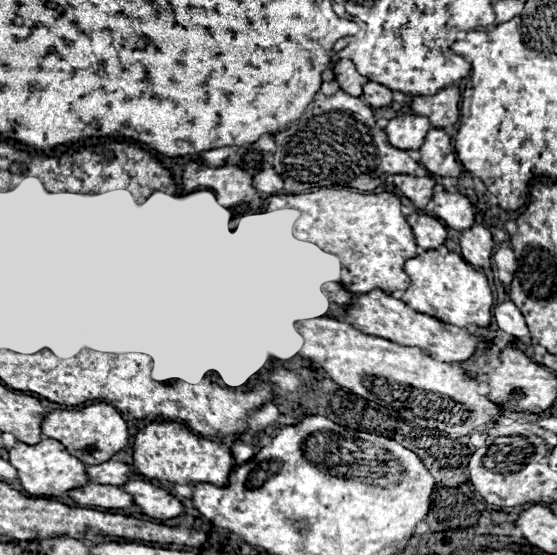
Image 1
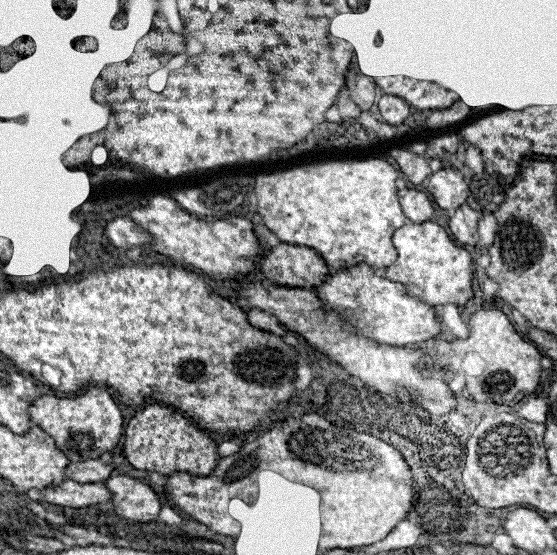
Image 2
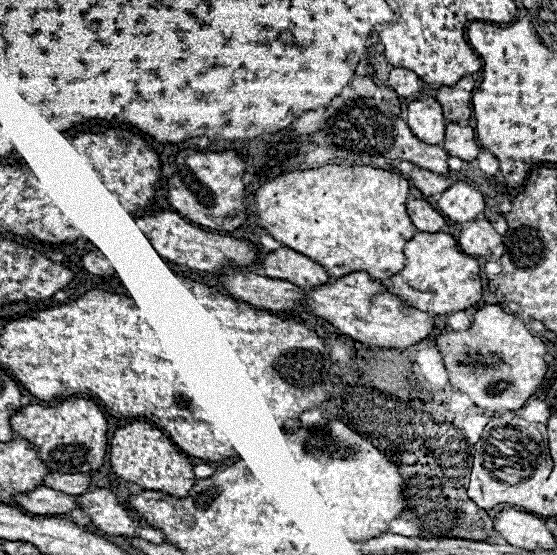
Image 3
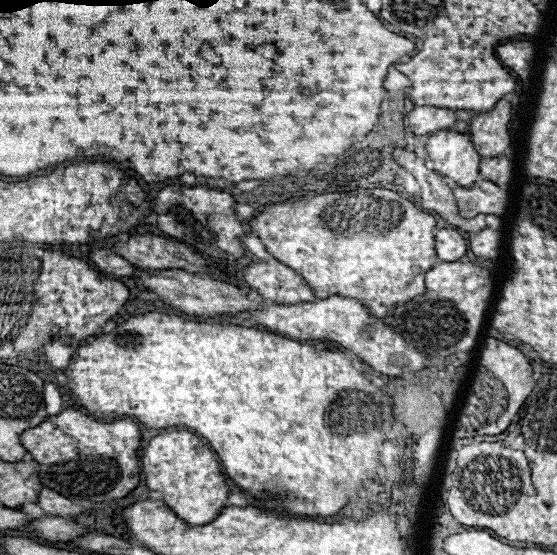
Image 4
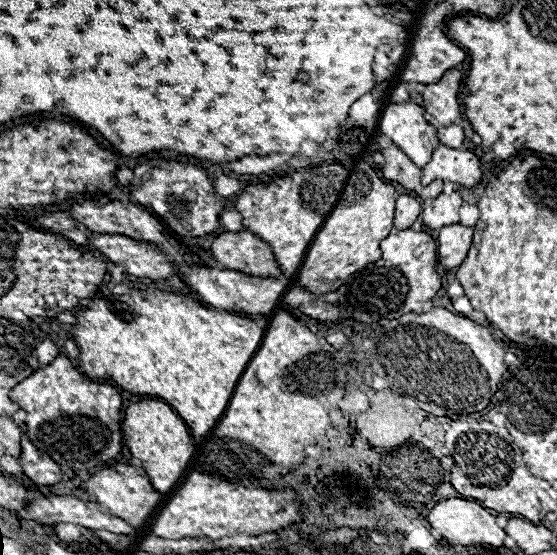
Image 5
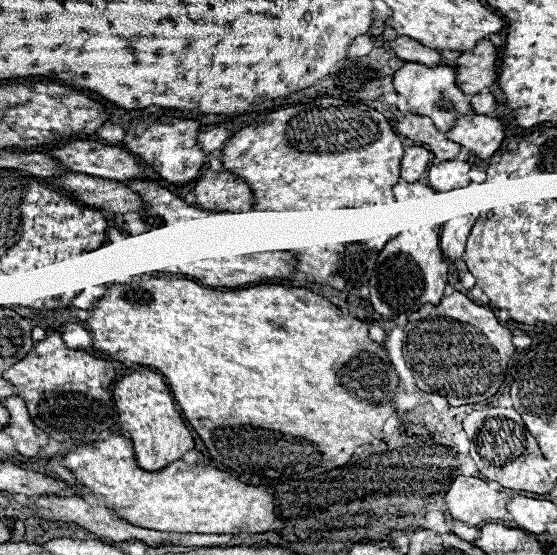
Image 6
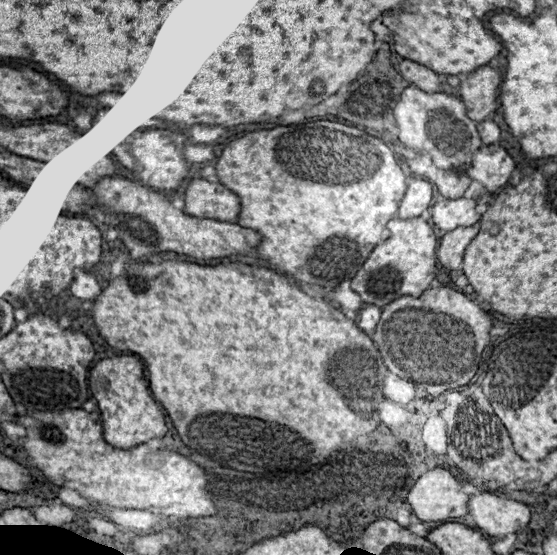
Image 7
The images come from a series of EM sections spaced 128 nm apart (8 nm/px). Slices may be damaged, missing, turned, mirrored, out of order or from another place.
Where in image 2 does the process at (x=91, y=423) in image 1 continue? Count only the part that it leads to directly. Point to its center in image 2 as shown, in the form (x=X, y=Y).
(x=84, y=428)

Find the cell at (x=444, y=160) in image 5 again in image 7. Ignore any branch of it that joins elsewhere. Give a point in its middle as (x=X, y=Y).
(x=492, y=167)

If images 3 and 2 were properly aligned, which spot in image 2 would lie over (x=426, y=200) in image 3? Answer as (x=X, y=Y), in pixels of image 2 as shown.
(x=413, y=186)

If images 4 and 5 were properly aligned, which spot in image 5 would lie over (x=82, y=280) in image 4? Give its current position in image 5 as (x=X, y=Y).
(x=60, y=249)

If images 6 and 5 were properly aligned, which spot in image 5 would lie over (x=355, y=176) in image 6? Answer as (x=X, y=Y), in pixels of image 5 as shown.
(x=346, y=229)

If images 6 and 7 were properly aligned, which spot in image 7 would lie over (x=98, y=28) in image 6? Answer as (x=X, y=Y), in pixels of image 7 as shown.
(x=78, y=13)

